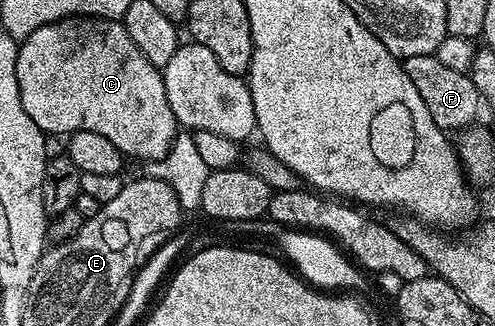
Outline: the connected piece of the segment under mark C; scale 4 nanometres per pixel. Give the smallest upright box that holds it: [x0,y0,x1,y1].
[17,19,177,163]

